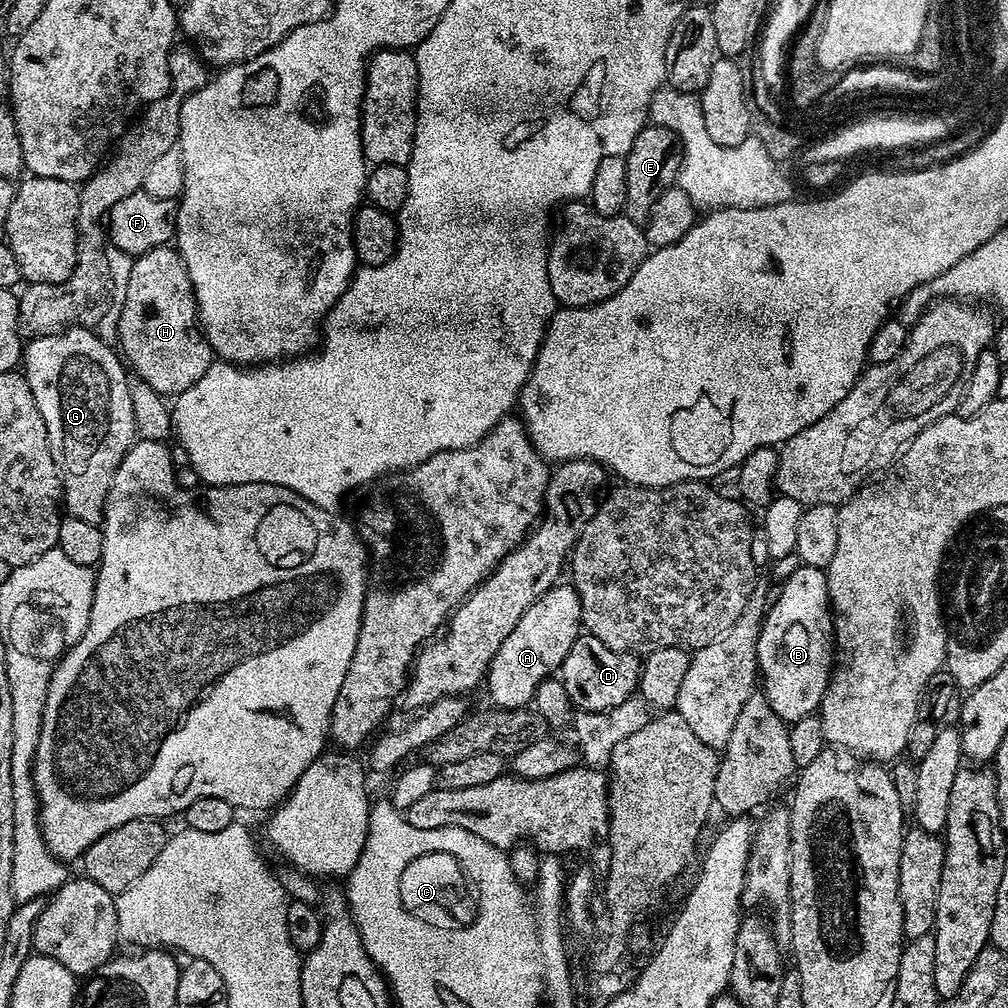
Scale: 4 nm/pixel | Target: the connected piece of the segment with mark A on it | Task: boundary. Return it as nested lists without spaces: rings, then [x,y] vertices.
[[[557,582],[528,607],[522,618],[518,618],[518,626],[510,630],[506,642],[498,646],[498,654],[494,654],[486,677],[491,703],[497,709],[528,708],[539,683],[560,669],[566,654],[570,654],[570,646],[574,646],[581,634],[580,599],[576,589],[571,583]]]

